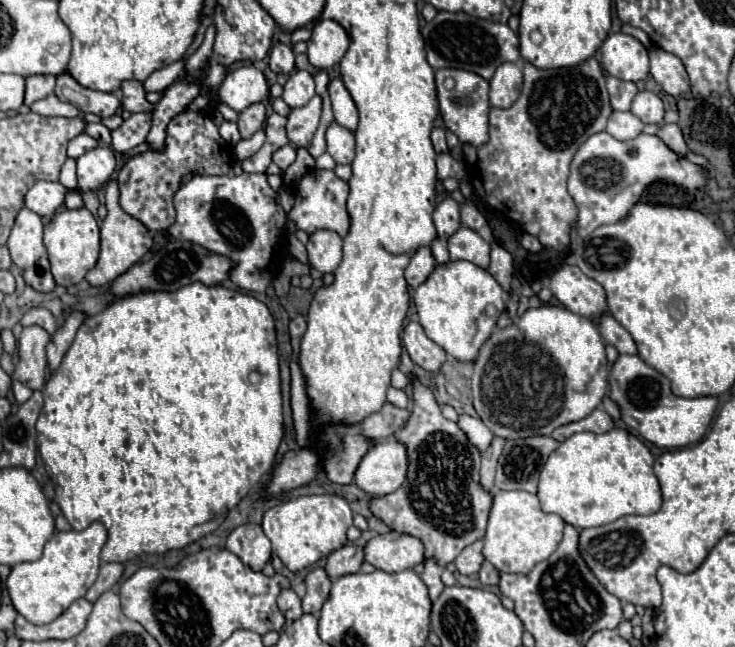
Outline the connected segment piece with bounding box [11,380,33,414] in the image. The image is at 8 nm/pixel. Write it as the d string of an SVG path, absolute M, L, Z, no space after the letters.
M12 380L12 392L16 400L13 405L14 408L11 409L11 413L15 414L18 411L20 404L26 402L32 395L33 391L27 386L24 386L24 384L20 384L17 380Z

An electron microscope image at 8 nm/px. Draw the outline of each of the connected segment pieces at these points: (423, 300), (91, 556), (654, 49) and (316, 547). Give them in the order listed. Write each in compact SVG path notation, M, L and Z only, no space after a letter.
M456 260L438 264L434 272L414 290L414 304L420 312L420 324L440 348L458 360L472 362L478 348L488 340L498 316L506 310L502 286L472 262Z
M92 522L86 530L56 532L44 546L42 558L16 564L8 576L8 594L14 608L32 624L48 624L58 618L74 600L82 598L94 584L100 566L100 550L106 544L106 528Z
M652 45L648 49L650 74L662 86L662 90L670 96L684 96L690 90L688 74L682 60L662 48Z
M300 496L270 508L264 514L264 534L272 542L272 552L284 562L292 572L304 570L326 558L330 552L346 544L346 530L352 526L352 510L348 502L340 496Z

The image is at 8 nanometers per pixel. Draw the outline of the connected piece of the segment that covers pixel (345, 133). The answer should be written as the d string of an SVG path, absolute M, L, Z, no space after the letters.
M336 122L330 124L326 132L328 154L336 160L336 164L352 164L354 160L354 134Z

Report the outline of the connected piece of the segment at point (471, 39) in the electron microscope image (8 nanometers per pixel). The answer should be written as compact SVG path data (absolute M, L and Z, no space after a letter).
M438 12L432 22L422 28L422 36L426 42L428 64L438 68L462 68L476 72L478 76L490 80L498 64L518 62L518 36L508 28L508 24L498 24L490 20L482 20L470 16L466 12Z

